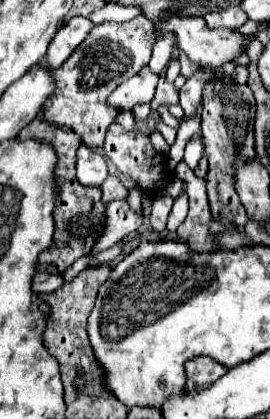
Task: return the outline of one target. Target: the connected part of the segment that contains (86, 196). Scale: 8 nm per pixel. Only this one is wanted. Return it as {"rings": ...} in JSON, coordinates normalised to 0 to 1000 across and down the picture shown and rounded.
{"rings":[[[115,289],[78,317],[70,332],[152,332],[152,341],[189,341],[189,351],[211,365],[211,394],[204,394],[204,432],[219,451],[219,470],[196,499],[204,523],[204,561],[181,594],[167,594],[137,613],[137,647],[174,647],[196,656],[226,656],[270,623],[285,623],[307,609],[330,609],[344,585],[359,580],[359,566],[374,566],[389,547],[389,489],[374,480],[374,451],[367,446],[307,446],[278,427],[278,365],[300,346],[300,332],[270,313],[233,313],[226,303],[204,303],[174,289]]]}

